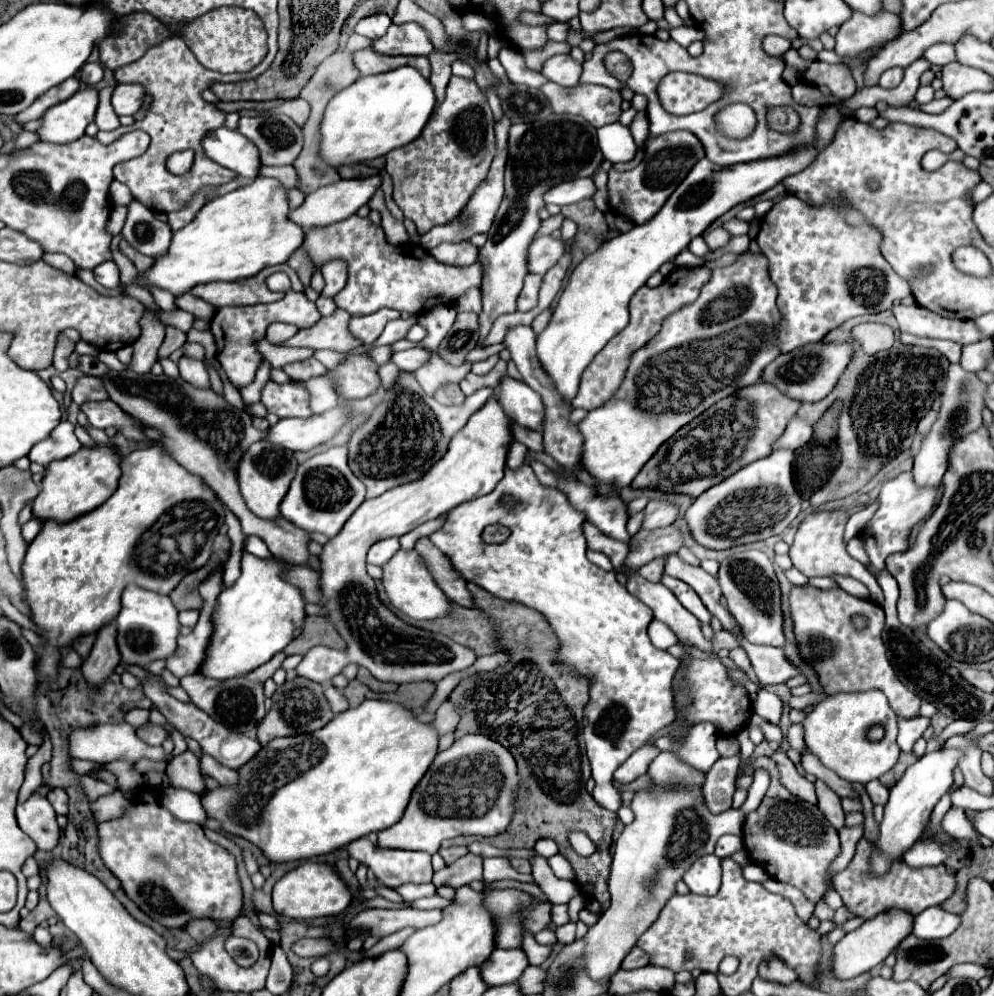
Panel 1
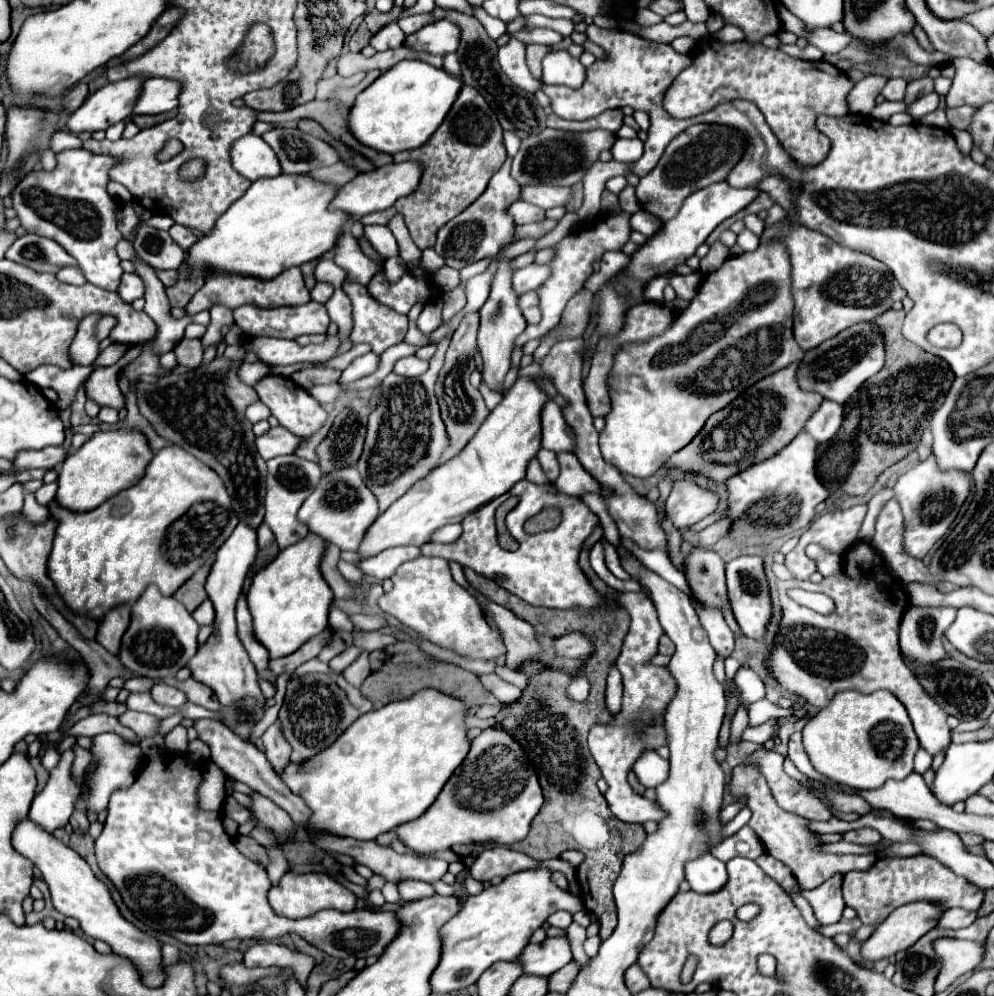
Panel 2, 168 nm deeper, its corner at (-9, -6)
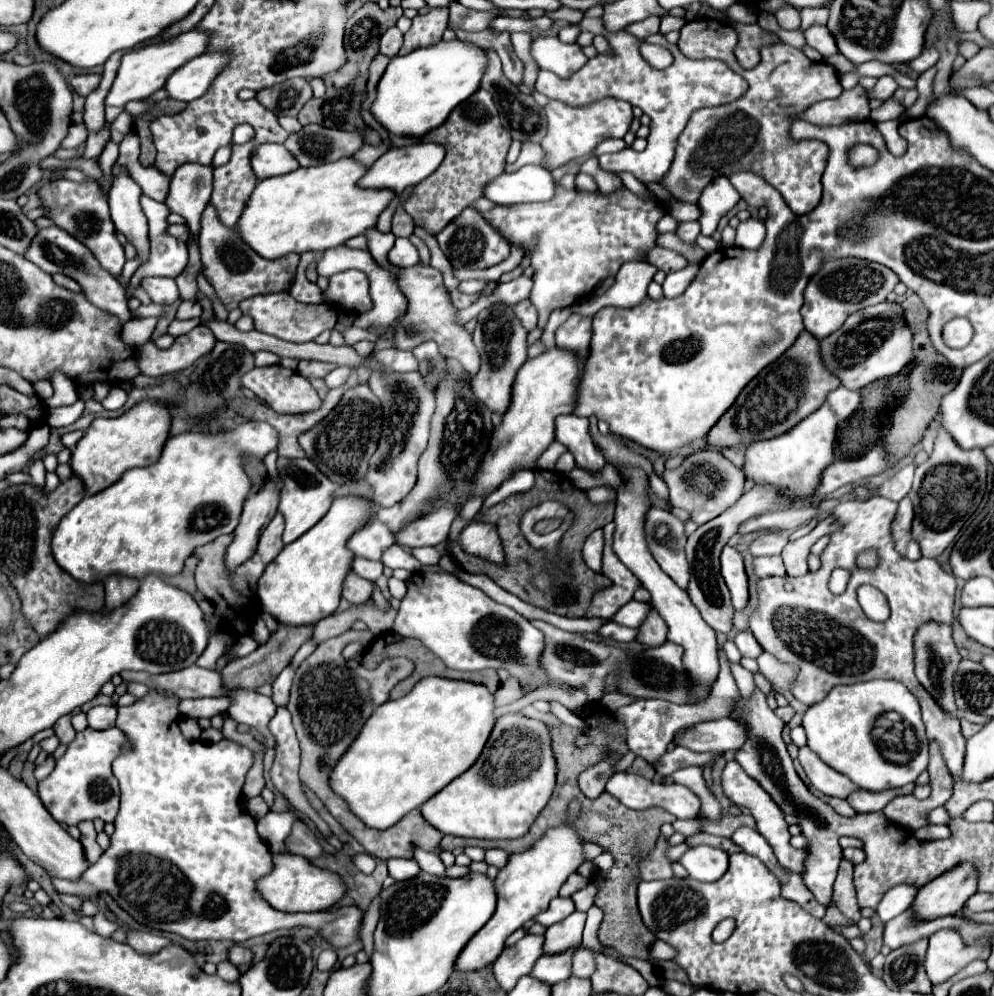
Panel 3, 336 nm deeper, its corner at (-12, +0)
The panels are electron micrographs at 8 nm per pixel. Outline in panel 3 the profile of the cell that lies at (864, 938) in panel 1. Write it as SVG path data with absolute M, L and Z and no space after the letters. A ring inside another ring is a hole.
M956 865L956 869L950 869L948 873L944 873L944 877L936 877L928 885L920 887L910 909L920 921L932 921L962 911L964 903L974 893L974 869L970 865Z

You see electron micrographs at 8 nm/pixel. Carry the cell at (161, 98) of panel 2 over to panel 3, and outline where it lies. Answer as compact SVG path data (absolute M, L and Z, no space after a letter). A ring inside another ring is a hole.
M204 53L180 69L176 69L166 79L166 93L170 99L176 101L194 101L196 97L202 97L208 91L208 85L212 83L212 77L220 73L220 69L228 63L228 57L224 53Z

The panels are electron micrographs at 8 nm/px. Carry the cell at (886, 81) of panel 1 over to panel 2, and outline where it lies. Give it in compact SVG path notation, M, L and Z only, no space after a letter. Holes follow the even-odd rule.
M889 79L887 85L883 87L881 95L883 95L887 101L903 101L903 97L905 97L905 87L907 87L907 81L905 81L905 79Z

